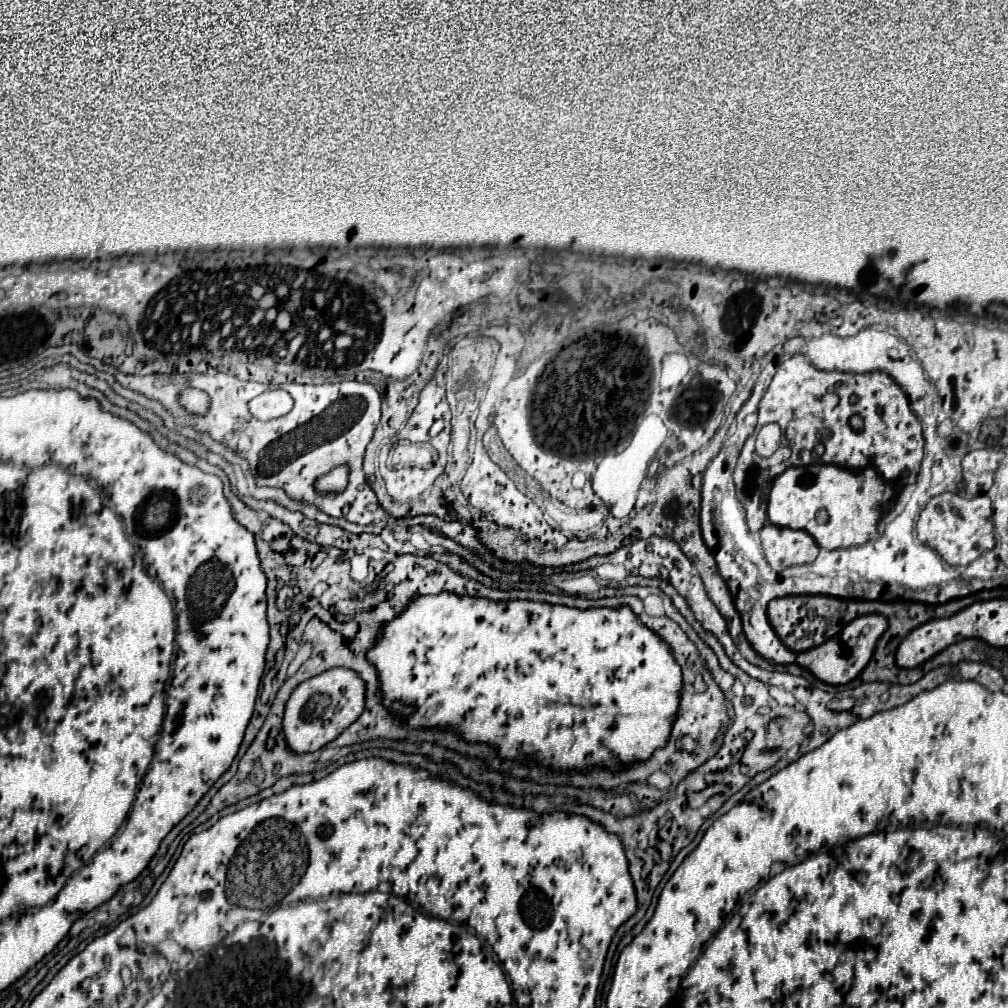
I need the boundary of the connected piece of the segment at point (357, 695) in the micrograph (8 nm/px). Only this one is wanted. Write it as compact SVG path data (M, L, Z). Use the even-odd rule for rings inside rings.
M336 667L300 683L284 711L282 731L292 753L312 753L336 739L364 711L364 681L350 669Z

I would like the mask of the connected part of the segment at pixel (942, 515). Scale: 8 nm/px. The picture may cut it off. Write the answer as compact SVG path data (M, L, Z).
M940 493L932 497L920 513L916 531L918 539L928 547L936 549L950 565L968 565L996 545L992 525L992 501L986 495L964 499L954 493Z

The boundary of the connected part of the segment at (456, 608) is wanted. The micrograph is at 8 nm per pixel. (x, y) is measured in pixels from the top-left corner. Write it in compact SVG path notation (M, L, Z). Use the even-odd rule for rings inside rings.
M442 591L438 595L414 595L402 613L382 625L374 647L366 653L366 659L376 667L382 705L390 707L394 701L402 703L404 725L408 729L452 729L460 739L468 743L486 743L496 747L500 759L530 761L542 767L550 767L554 771L588 773L592 769L608 769L616 773L618 767L648 761L648 757L652 757L656 749L668 745L668 737L678 717L682 695L682 669L676 663L670 645L658 633L648 629L628 605L576 609L524 599L492 601L488 597L458 595L452 591Z

